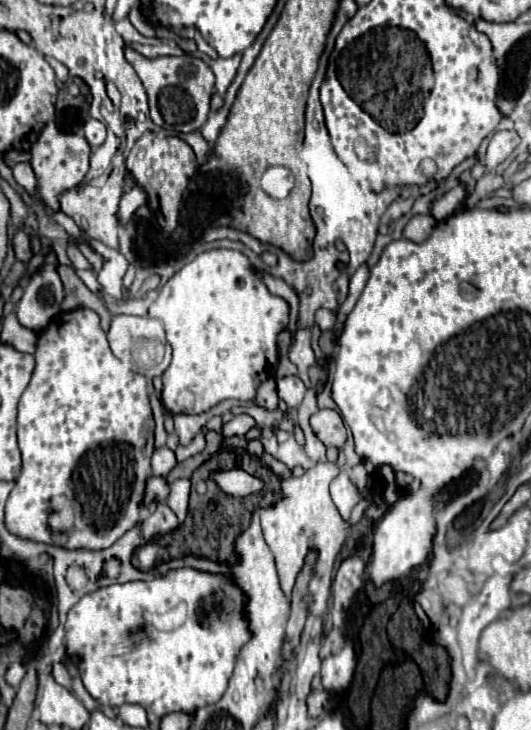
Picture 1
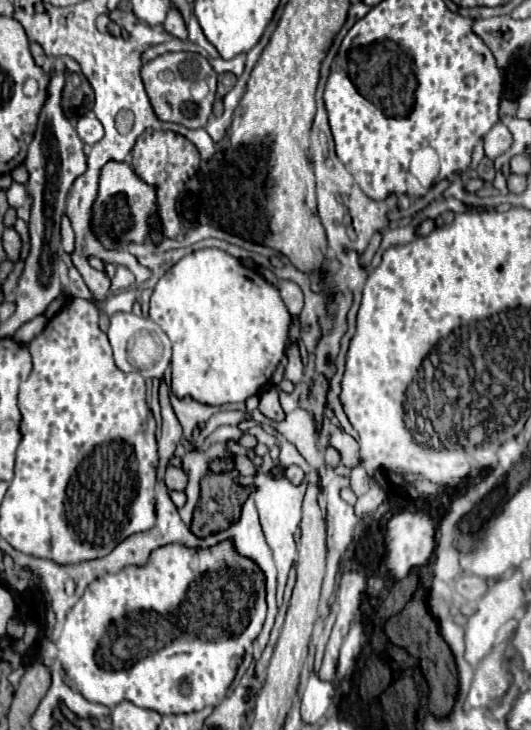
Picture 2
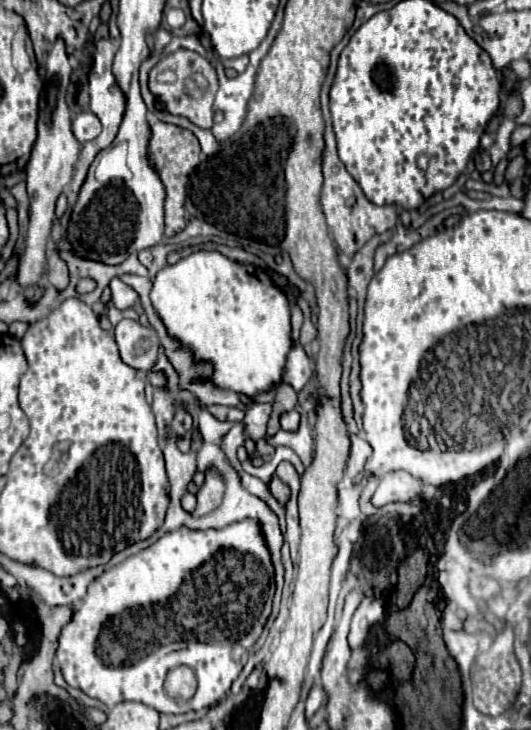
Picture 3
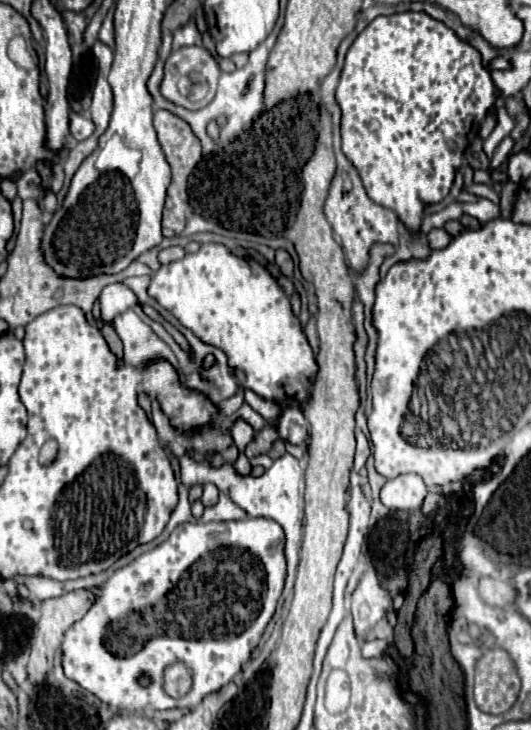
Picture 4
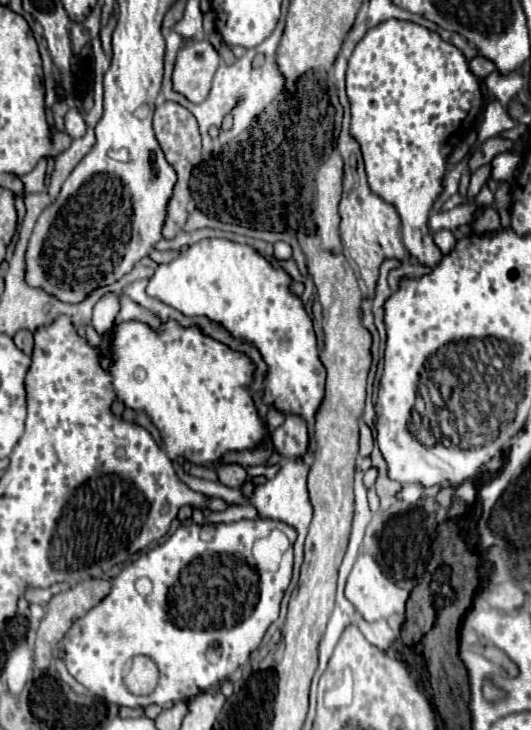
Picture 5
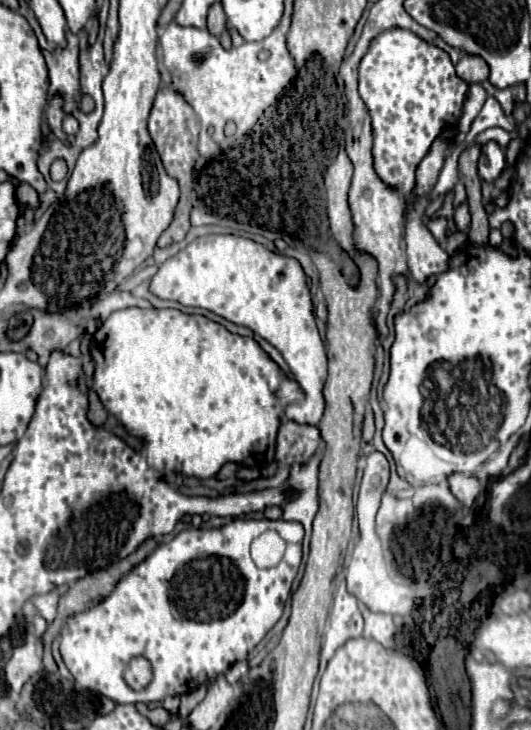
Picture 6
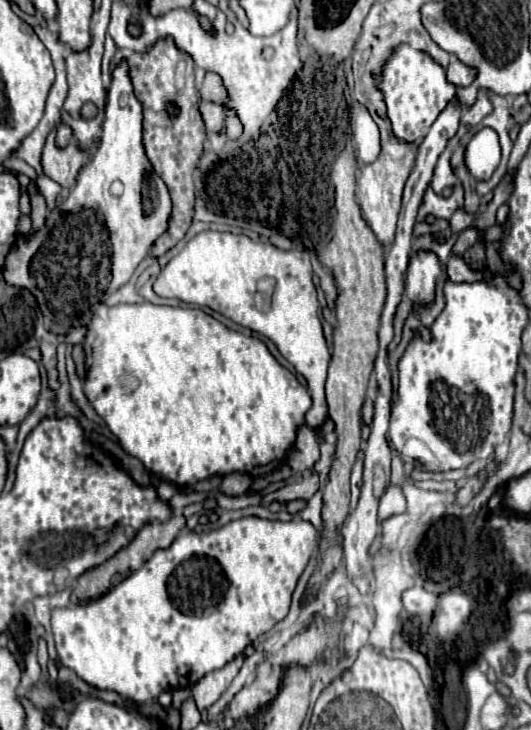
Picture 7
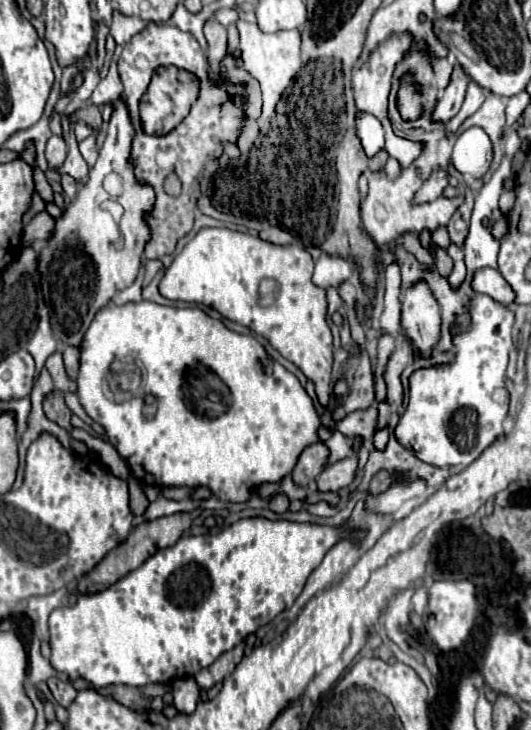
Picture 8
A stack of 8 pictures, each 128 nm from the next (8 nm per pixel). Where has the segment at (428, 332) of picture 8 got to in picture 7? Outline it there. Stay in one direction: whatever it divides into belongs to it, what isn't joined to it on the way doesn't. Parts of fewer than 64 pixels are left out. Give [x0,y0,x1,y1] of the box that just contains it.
[406,252,442,308]

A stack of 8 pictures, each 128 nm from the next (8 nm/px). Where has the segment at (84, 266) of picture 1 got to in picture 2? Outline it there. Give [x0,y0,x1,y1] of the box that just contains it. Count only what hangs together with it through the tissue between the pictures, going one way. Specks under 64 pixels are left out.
[60,216,75,254]

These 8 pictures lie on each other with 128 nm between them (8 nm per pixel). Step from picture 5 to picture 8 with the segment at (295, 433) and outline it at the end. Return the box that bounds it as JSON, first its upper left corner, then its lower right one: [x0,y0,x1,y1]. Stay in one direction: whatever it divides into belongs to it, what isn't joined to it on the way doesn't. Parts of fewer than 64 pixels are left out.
[292,442,330,486]

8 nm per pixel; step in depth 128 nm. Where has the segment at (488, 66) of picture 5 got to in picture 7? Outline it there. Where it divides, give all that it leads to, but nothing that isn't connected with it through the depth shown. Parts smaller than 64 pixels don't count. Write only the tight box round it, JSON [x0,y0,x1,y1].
[446,56,476,88]

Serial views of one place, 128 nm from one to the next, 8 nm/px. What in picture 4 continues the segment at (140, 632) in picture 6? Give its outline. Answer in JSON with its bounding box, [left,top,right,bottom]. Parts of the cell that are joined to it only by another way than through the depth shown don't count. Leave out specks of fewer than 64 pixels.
[64,518,286,714]

